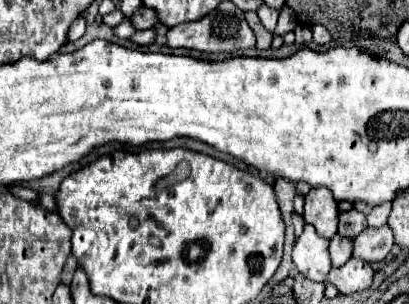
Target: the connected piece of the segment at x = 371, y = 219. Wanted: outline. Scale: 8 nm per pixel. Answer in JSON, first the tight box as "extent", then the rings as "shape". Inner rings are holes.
{"extent":[353,202,391,228],"shape":[[[355,202],[353,208],[361,210],[361,212],[367,216],[369,226],[377,228],[377,226],[387,224],[387,218],[389,218],[389,212],[391,212],[391,202],[383,202],[383,204],[379,204],[379,206],[369,206],[369,204],[365,204],[365,202]]]}

